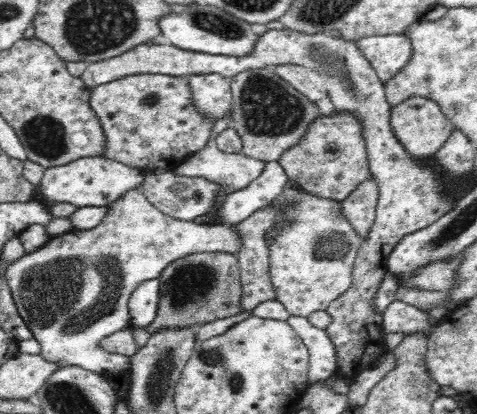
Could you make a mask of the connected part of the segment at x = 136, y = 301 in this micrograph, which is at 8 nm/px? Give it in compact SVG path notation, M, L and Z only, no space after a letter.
M159 278L145 281L133 291L128 302L131 327L147 327L156 319L160 296Z

